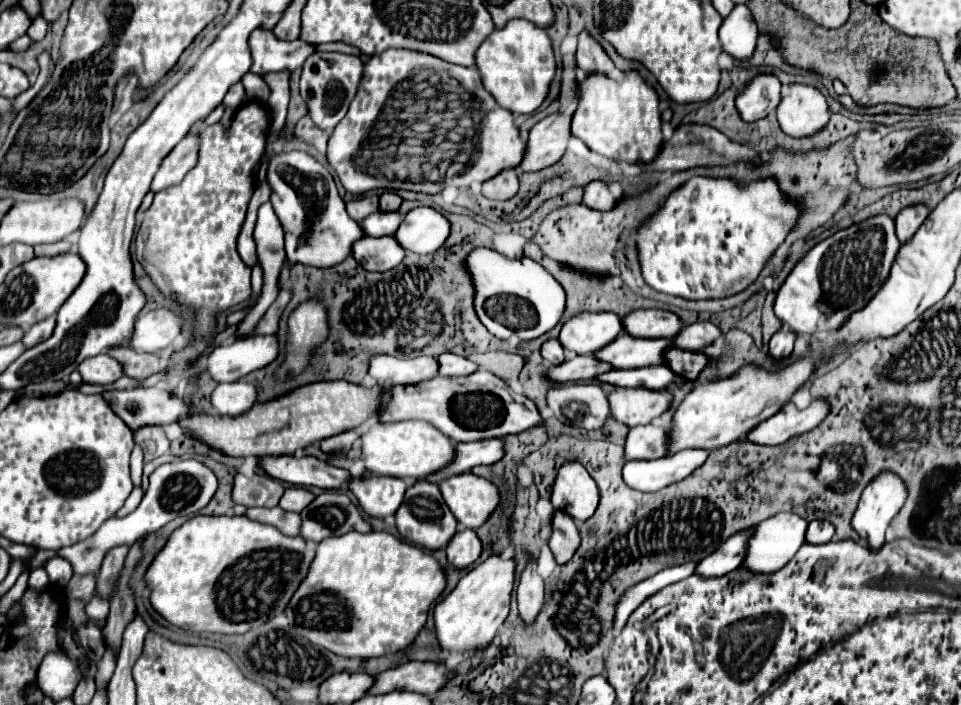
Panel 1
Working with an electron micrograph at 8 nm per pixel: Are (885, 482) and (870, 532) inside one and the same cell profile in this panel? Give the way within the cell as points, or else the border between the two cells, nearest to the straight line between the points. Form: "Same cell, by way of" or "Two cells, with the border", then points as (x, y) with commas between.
Same cell, by way of (872, 519)

